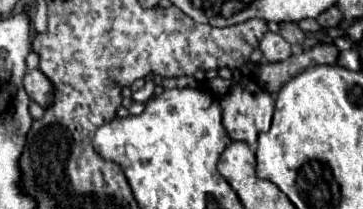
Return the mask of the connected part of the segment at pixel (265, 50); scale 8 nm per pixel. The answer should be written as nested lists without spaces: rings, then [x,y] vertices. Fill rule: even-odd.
[[[265,33],[261,45],[259,45],[263,57],[269,63],[277,63],[277,61],[285,61],[291,55],[291,45],[279,35],[279,33]]]

